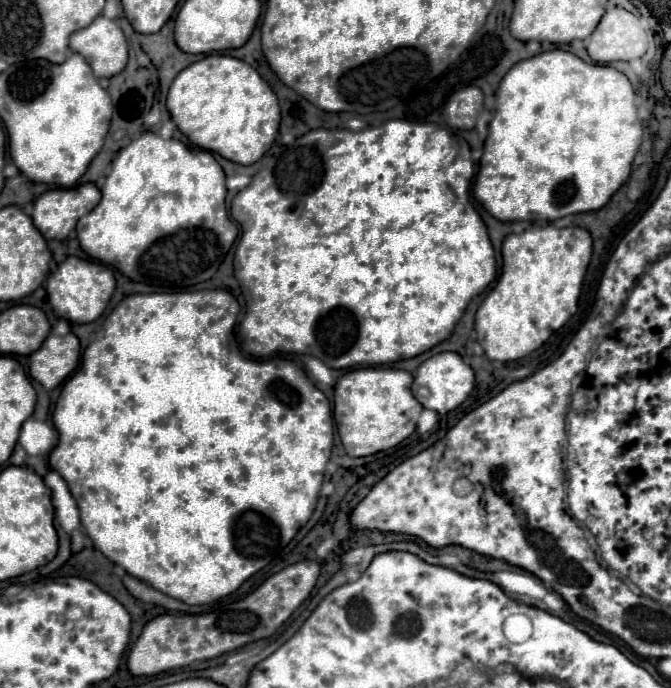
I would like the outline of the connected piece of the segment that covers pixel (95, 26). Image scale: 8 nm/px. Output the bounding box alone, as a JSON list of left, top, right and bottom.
[70,16,128,78]

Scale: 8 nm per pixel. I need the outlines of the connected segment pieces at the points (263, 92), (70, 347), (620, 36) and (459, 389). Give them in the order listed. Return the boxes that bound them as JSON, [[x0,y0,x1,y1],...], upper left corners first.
[[166,54,280,164],[30,334,80,390],[586,8,648,64],[412,352,474,414]]

